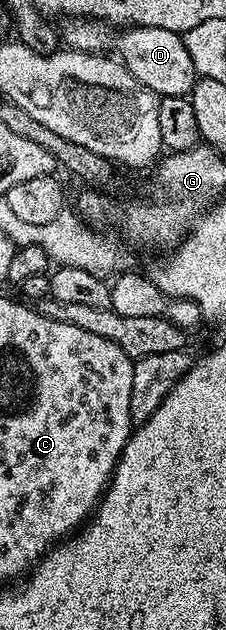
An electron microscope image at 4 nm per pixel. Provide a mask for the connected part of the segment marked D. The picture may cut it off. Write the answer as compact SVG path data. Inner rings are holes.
M136 26L123 30L118 41L119 58L127 66L129 71L139 82L150 90L154 90L157 96L169 97L170 95L187 96L195 85L198 74L190 60L189 52L186 51L185 43L181 34L166 31L165 28L138 28Z

